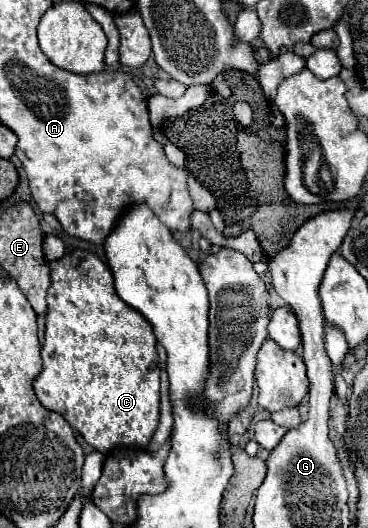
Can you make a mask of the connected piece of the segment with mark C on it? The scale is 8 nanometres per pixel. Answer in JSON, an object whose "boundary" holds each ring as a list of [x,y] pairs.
{"boundary":[[[71,250],[63,258],[49,262],[51,288],[47,292],[47,330],[41,350],[43,370],[35,378],[33,388],[39,402],[61,414],[73,430],[77,430],[87,444],[99,452],[115,446],[147,448],[159,424],[159,356],[157,338],[151,324],[135,308],[125,304],[113,284],[111,270],[105,262],[87,250]]]}

